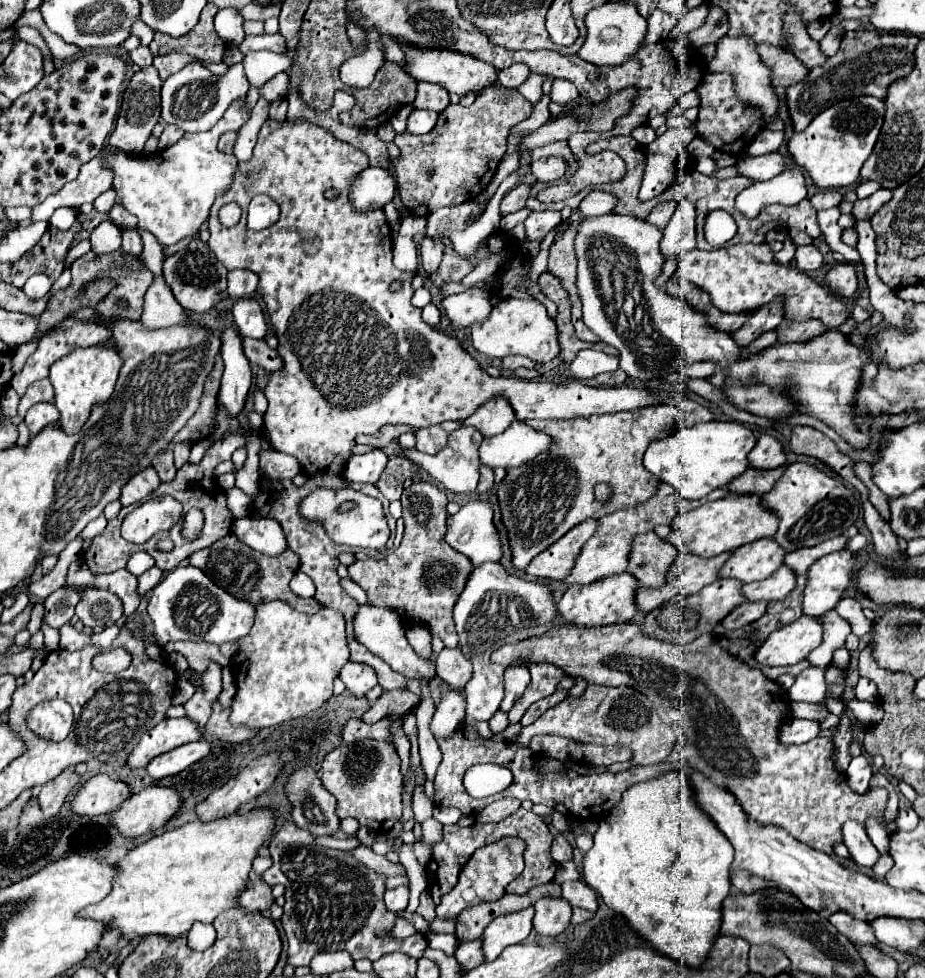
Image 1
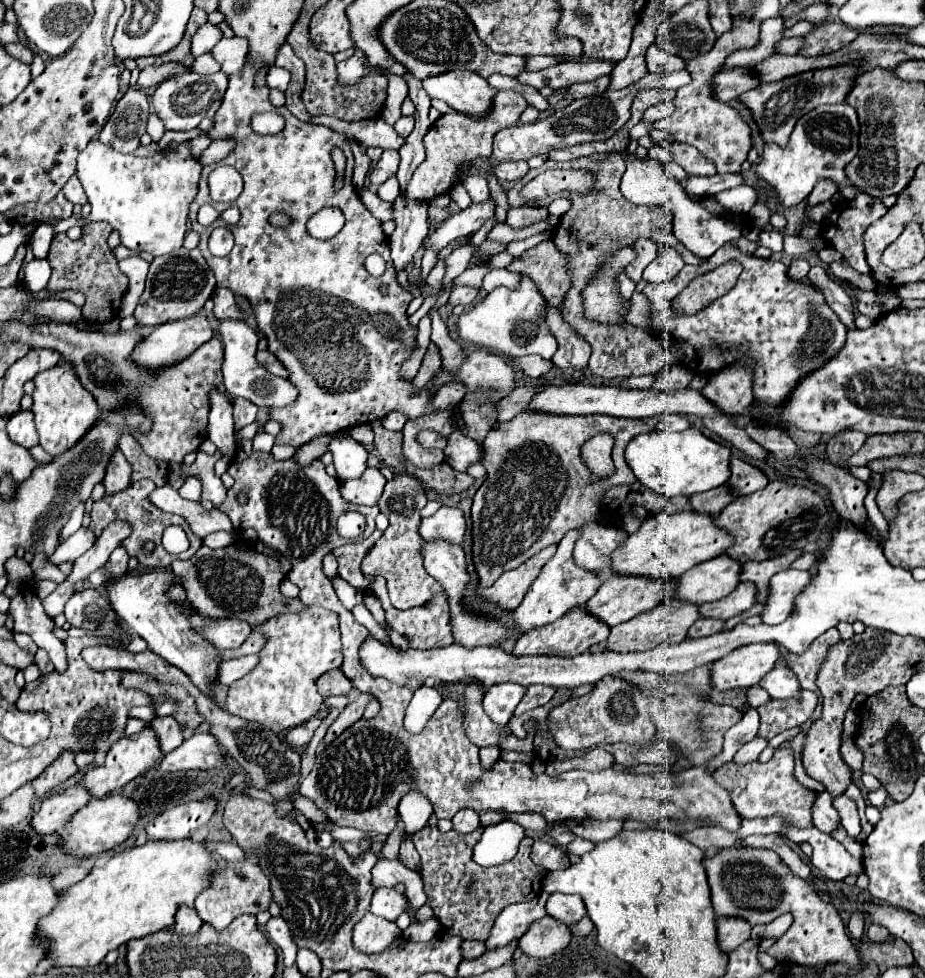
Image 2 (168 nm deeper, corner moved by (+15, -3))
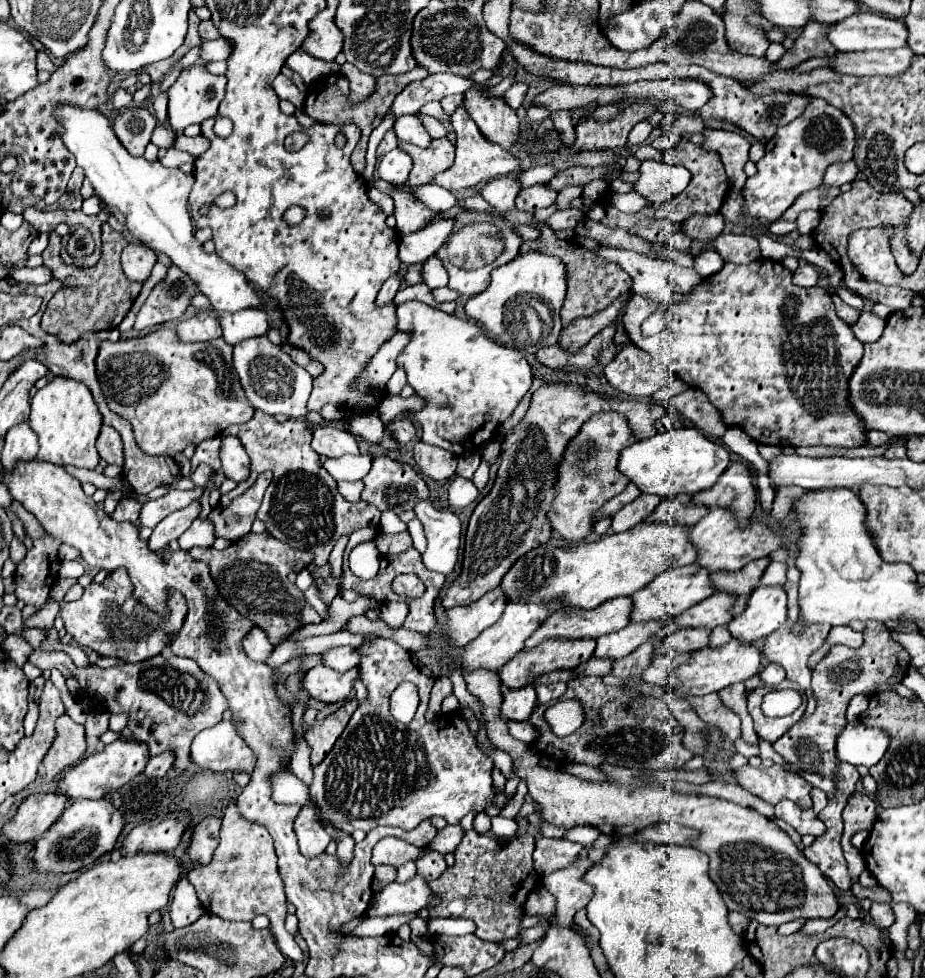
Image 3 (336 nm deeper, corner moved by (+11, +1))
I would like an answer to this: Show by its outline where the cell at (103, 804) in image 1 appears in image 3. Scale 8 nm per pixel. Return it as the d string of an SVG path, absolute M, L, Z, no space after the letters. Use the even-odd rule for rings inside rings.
M56 793L48 795L28 795L20 805L16 815L4 823L2 835L12 843L28 843L42 837L48 827L60 817L70 801Z

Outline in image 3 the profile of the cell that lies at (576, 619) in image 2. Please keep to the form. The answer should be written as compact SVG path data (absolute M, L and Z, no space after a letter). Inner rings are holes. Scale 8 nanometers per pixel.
M544 641L544 645L536 649L524 649L500 669L502 685L506 689L522 689L522 687L532 685L544 673L552 673L560 669L574 669L592 657L594 645L596 645L594 641Z

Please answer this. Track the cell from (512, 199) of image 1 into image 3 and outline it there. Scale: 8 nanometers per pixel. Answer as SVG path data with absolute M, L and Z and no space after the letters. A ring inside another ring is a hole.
M440 219L418 233L400 237L398 259L406 265L424 263L428 257L432 257L440 249L440 245L452 233L452 225L454 225L452 219Z

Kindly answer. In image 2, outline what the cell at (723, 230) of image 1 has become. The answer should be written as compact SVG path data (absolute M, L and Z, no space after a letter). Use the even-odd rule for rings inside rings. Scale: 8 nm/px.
M624 153L626 171L622 175L620 191L634 205L662 205L674 213L674 235L698 257L710 257L716 249L720 249L726 241L740 239L742 231L736 229L730 221L720 221L720 217L712 217L712 213L700 209L682 189L682 185L670 177L664 169L664 163L650 157L638 157L636 153Z

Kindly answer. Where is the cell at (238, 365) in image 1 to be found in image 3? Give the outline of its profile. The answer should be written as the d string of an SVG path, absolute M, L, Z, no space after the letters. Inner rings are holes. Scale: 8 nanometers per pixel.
M222 437L222 447L220 447L220 461L222 461L222 473L236 481L242 483L250 475L250 457L246 455L244 447L236 437Z

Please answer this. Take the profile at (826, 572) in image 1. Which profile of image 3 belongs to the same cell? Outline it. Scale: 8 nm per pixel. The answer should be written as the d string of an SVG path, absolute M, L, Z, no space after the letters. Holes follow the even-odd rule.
M758 587L752 591L748 599L748 607L740 617L732 617L726 627L730 635L740 643L756 643L758 639L768 637L772 631L776 631L786 621L786 593L782 587Z

